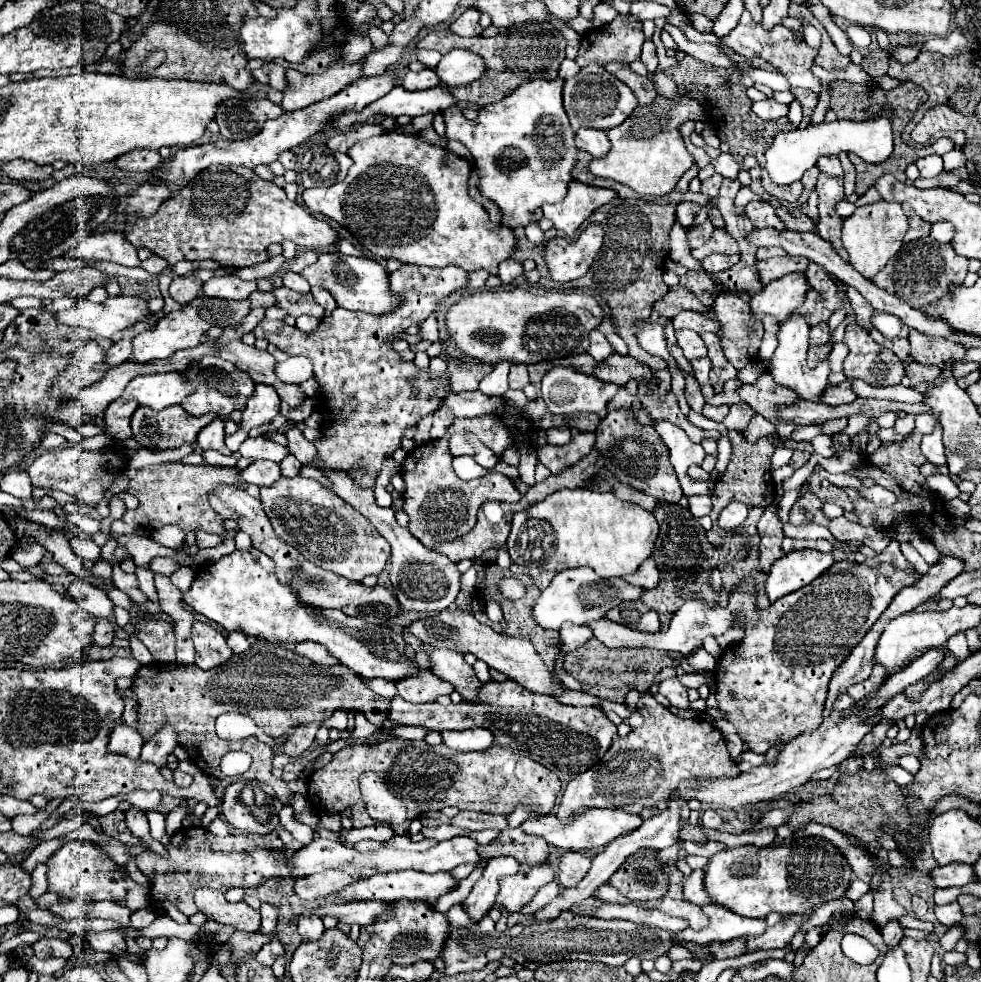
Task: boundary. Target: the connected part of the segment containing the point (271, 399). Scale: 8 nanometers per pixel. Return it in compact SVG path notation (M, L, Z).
M256 383L256 389L252 397L248 399L246 409L242 411L242 421L238 423L238 431L230 437L226 437L226 447L236 453L240 443L248 437L248 431L258 425L270 423L280 413L280 397L274 387Z

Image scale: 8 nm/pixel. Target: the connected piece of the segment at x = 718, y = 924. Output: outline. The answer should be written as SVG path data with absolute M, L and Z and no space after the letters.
M702 905L701 908L708 915L710 926L700 931L690 931L688 928L676 932L676 941L705 944L712 941L730 941L746 935L762 935L762 931L766 931L766 920L740 917L728 909L714 905Z

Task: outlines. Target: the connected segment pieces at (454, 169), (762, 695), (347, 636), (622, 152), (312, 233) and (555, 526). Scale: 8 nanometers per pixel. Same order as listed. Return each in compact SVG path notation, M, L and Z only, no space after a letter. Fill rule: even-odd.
M398 131L358 141L354 147L350 147L348 155L354 163L342 183L332 185L330 189L306 189L302 197L310 211L322 213L346 227L372 255L380 259L394 257L402 263L426 267L456 265L464 271L484 269L490 275L496 275L498 263L514 253L518 241L514 231L502 223L492 223L484 207L480 207L468 195L468 177L472 173L472 165L466 157L450 153L442 147L434 147L422 137L404 135Z
M840 561L824 571L814 583L784 595L764 611L758 611L760 621L746 623L744 641L730 647L730 651L718 661L714 671L716 709L726 713L726 719L736 727L740 739L752 751L762 755L774 747L774 743L788 743L806 731L814 731L824 719L824 701L832 673L844 663L850 651L886 611L894 595L902 587L916 583L918 577L918 573L904 573L892 565L870 569L866 563L858 565L854 561Z
M254 547L246 551L236 549L202 569L194 579L192 589L182 595L182 601L196 613L218 623L228 633L240 631L278 645L294 645L302 641L320 643L328 647L340 663L348 665L366 679L380 677L386 681L398 681L416 675L416 651L404 643L400 633L380 625L362 623L362 619L350 619L348 615L342 615L342 611L314 611L314 607L306 609L298 605L290 587L278 583L272 565L274 561Z
M678 91L678 101L670 101L664 95L658 95L654 105L636 107L620 127L608 131L608 139L612 143L610 155L602 161L594 159L590 163L590 171L596 177L624 183L640 195L668 195L676 187L678 179L694 165L694 157L684 147L684 139L680 135L680 127L688 119L702 119L702 107L694 97L690 97L690 93Z
M238 165L210 167L198 173L174 199L162 203L154 217L128 221L124 235L134 247L150 249L168 261L168 265L182 259L214 259L238 269L268 261L268 247L284 239L312 251L324 251L338 243L338 233L328 221L310 215L304 207L290 201L284 189Z
M562 489L514 515L506 547L512 563L516 565L538 565L554 573L570 567L590 567L600 577L624 577L628 573L634 573L640 563L652 555L656 539L658 523L654 515L644 511L636 503L622 501L614 493L598 493L590 489Z

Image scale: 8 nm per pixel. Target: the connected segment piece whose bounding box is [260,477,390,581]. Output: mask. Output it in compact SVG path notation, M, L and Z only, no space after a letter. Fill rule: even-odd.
M280 477L272 487L260 489L260 501L278 537L322 569L350 581L362 581L366 575L380 575L384 571L390 557L386 539L378 535L376 527L362 517L362 513L354 511L348 503L342 503L338 495L322 487L316 479Z

